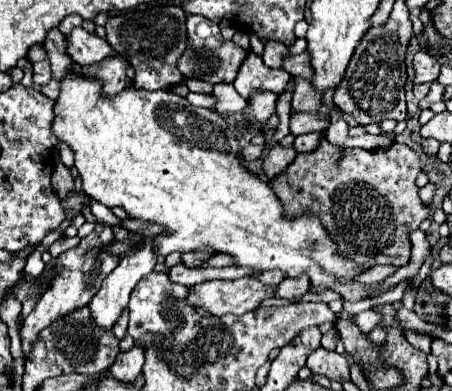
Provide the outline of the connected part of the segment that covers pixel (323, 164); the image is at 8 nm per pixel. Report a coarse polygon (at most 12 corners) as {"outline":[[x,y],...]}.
{"outline":[[405,144],[313,152],[271,180],[365,268],[405,266],[429,218]]}

